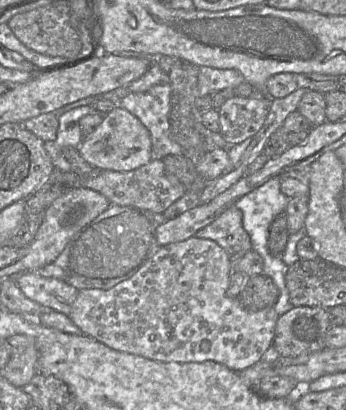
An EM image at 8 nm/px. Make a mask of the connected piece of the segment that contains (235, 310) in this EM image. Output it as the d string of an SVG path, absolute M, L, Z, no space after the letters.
M192 236L181 242L170 243L165 246L161 246L154 256L150 258L143 266L141 266L136 273L134 273L130 278L118 283L111 289L78 290L69 318L84 335L92 337L100 343L117 351L139 355L144 358L160 362L201 363L205 361L213 361L222 364L238 373L254 365L270 354L275 336L276 322L280 315L277 314L274 307L267 307L258 311L246 310L240 305L237 298L230 298L226 295L226 291L229 286L230 275L232 272L232 266L233 263L229 259L224 249L213 240Z

